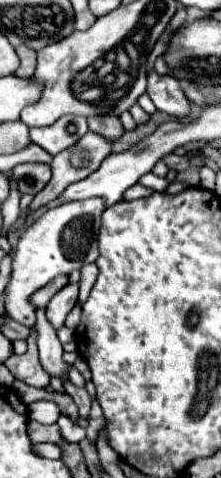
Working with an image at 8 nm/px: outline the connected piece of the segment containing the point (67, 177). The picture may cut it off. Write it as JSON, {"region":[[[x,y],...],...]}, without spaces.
{"region":[[[87,132],[73,148],[67,148],[53,158],[53,178],[39,194],[35,194],[33,202],[29,204],[29,210],[35,212],[41,206],[59,198],[63,194],[63,188],[87,178],[101,166],[103,158],[107,158],[109,154],[111,142],[107,142],[103,136]]]}

